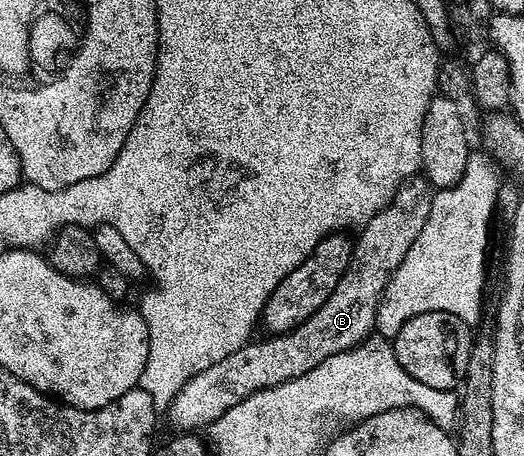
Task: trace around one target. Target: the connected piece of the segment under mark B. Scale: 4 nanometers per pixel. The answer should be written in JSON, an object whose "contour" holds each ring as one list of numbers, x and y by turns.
{"contour":[[424,176,410,177,402,183,399,191,395,191,389,205,383,207,383,211,374,215,366,225,360,226,356,234,358,237,353,241,353,254,347,263,347,271,343,271,343,279,339,279,339,287,331,291,331,299,327,299,327,303,323,303,323,307,319,307,319,311,315,311,311,319,295,327,291,333,271,335,265,339,267,341,250,340,242,349,235,351,235,355,227,355,223,363,215,363,215,367,207,367,207,371,201,371,199,375,187,379,187,383,183,383,180,391,173,396,173,402,169,404,167,410,169,421,177,431,204,430,215,419,219,419,219,415,231,411,235,403,259,391,275,387,279,383,287,383,299,375,307,375,307,371,311,371,311,367,319,367,323,359,331,359,331,355,346,353,348,349,354,349,366,340,374,332,376,311,388,281,391,280,394,271,407,255,415,239,418,238,420,231,423,230,427,215,430,214,434,192,435,189]]}

